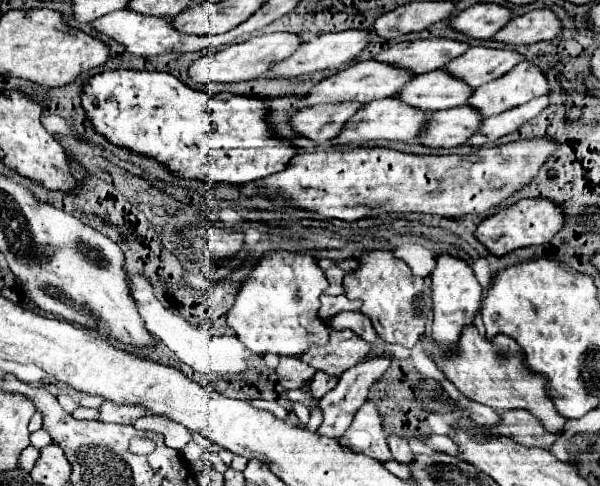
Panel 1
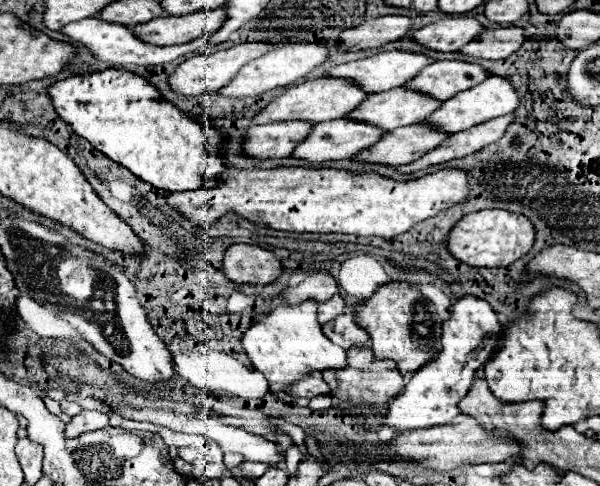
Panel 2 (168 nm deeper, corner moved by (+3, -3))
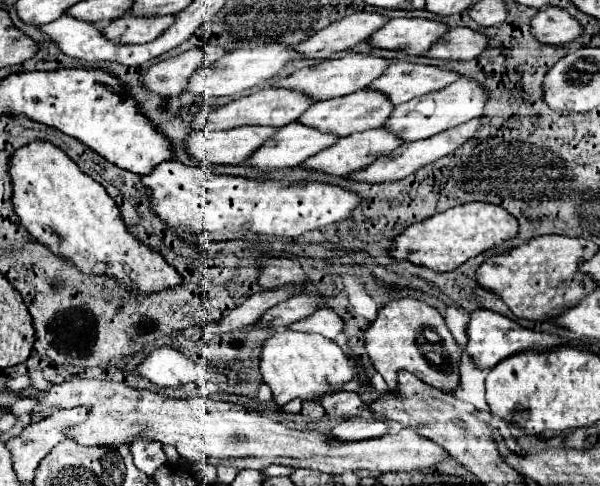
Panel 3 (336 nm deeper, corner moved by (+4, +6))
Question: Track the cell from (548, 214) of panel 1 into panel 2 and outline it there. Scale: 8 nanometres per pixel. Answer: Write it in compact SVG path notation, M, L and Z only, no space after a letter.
M479 210L463 216L447 236L447 250L463 264L469 266L509 266L511 262L525 256L535 242L533 224L515 212L507 210Z

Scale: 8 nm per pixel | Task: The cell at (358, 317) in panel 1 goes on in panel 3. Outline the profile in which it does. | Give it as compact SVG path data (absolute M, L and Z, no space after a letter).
M322 307L314 315L302 319L298 323L292 323L290 329L318 333L326 339L338 339L344 333L344 319L332 307Z

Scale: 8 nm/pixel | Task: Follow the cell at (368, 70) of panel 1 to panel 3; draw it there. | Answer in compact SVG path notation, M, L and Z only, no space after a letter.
M264 87L260 91L254 91L250 95L244 95L228 105L224 105L218 111L200 113L194 119L194 129L204 129L206 125L210 129L232 129L242 125L270 125L270 127L284 127L286 123L296 121L306 109L314 105L314 99L296 91L296 89L284 89L284 87Z

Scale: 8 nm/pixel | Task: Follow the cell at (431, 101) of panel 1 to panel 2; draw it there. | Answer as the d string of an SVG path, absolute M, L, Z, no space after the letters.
M399 86L387 92L369 94L367 100L363 100L363 104L351 112L349 120L361 120L363 124L367 122L383 132L389 132L399 126L421 122L435 108L439 108L439 104L441 102L429 96L419 96L419 92L409 92L407 88Z

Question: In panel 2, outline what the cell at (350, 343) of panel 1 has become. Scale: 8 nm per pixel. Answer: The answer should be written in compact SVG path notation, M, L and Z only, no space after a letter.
M351 348L347 352L349 356L349 366L343 370L325 370L321 372L323 380L331 386L331 392L337 400L347 402L349 406L383 406L391 398L399 396L405 388L405 380L397 370L397 364L393 360L375 360L371 350L361 350L361 348Z

